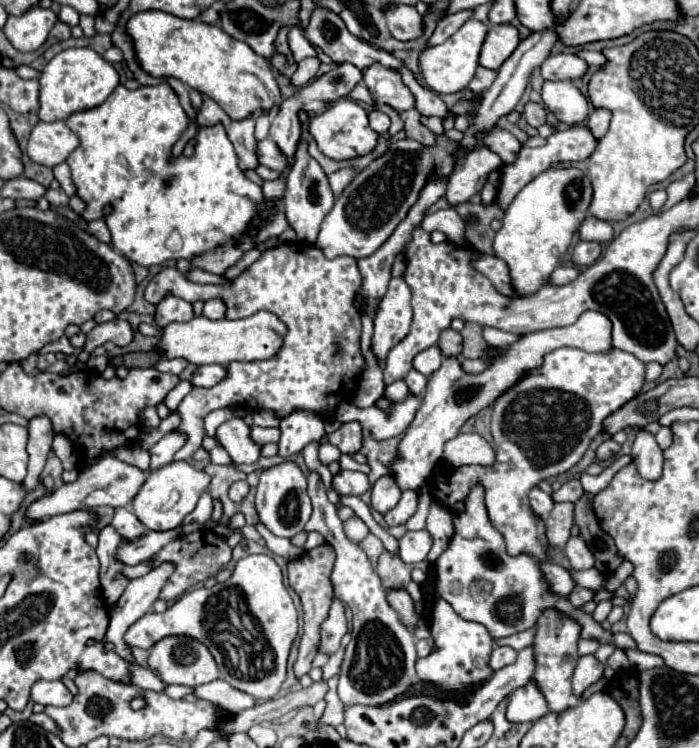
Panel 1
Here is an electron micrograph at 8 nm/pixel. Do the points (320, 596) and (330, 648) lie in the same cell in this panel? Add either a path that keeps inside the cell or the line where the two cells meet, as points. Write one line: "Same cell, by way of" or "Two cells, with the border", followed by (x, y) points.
Two cells, with the border (319, 653), (320, 626), (322, 625), (322, 622), (324, 622), (324, 620), (328, 617), (328, 612), (332, 603), (333, 595)

